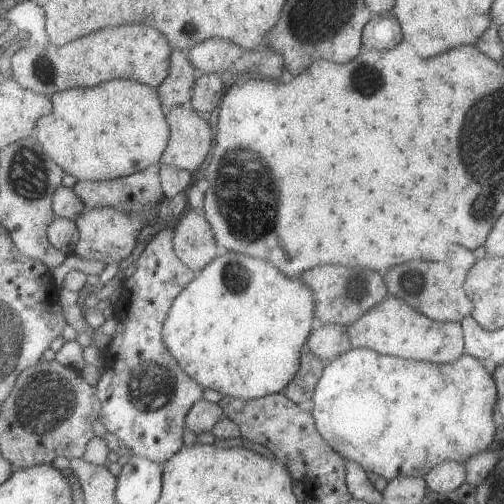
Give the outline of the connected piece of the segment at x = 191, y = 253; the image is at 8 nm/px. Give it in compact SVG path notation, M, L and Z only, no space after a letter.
M187 207L173 230L173 249L190 270L199 272L215 258L218 250L212 225L203 209Z

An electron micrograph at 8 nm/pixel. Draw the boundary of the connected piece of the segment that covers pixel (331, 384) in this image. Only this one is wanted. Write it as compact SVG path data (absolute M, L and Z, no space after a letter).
M368 347L352 348L348 352L337 356L326 363L322 376L318 379L313 398L314 408L311 411L315 420L315 427L320 436L328 444L339 452L346 460L357 462L366 472L374 472L382 476L388 482L400 477L425 477L432 467L442 464L444 461L465 463L471 456L480 454L494 447L496 436L496 424L492 414L497 406L497 386L492 374L488 373L482 361L472 355L462 355L453 363L431 363L428 361L411 361L402 357L383 355Z

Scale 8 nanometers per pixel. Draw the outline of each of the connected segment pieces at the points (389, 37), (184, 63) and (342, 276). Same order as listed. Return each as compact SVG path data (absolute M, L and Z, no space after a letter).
M394 13L373 14L363 28L364 49L390 50L402 42L402 29Z
M173 49L168 76L157 86L165 110L189 105L196 82L195 66L189 61L187 50Z
M324 265L305 270L302 279L315 296L315 317L324 324L334 323L345 327L354 324L369 308L389 297L384 277L376 271L360 267L344 268L342 265Z

